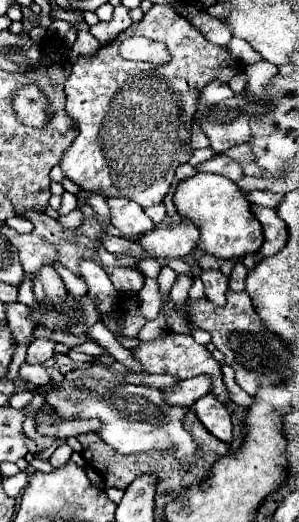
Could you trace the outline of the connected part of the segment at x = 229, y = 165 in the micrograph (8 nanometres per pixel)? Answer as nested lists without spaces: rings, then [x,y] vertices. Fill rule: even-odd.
[[[216,154],[214,158],[202,162],[196,166],[198,172],[212,172],[212,174],[220,174],[220,176],[226,176],[234,182],[238,182],[244,174],[242,174],[242,168],[240,164],[236,164],[232,158],[224,156],[224,154]]]

